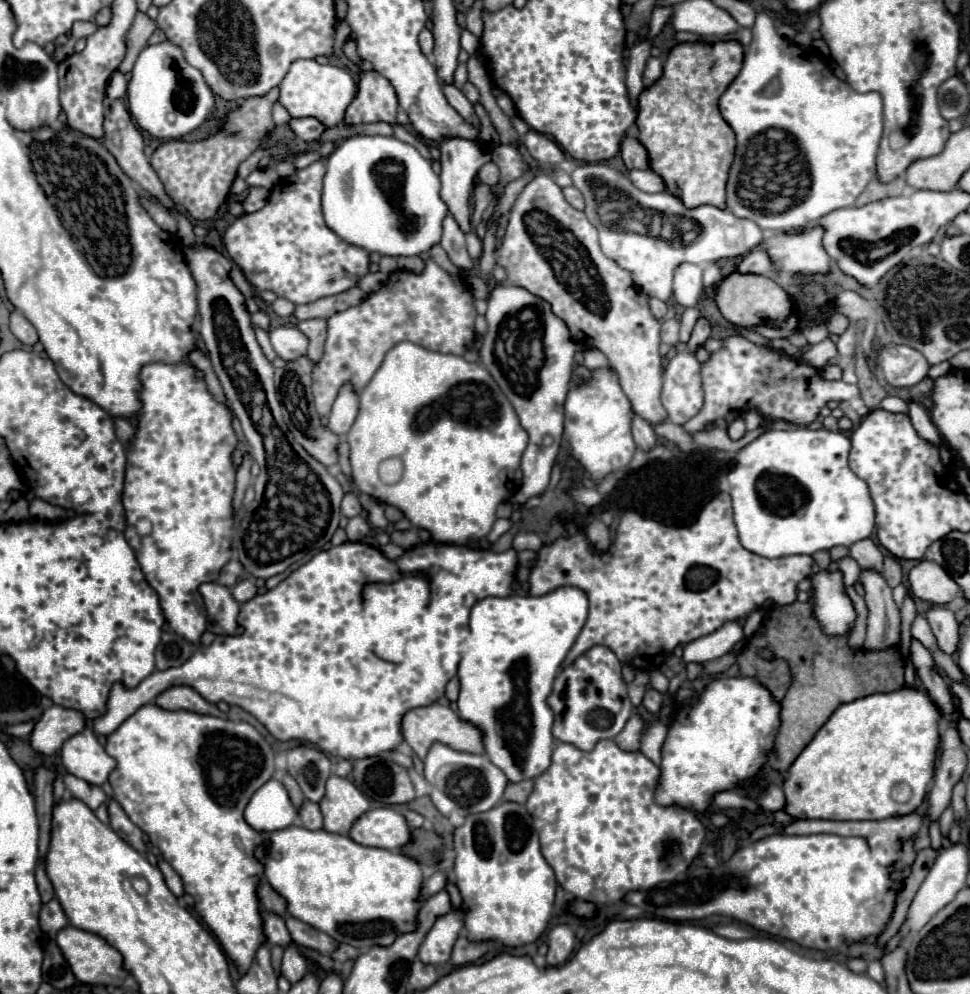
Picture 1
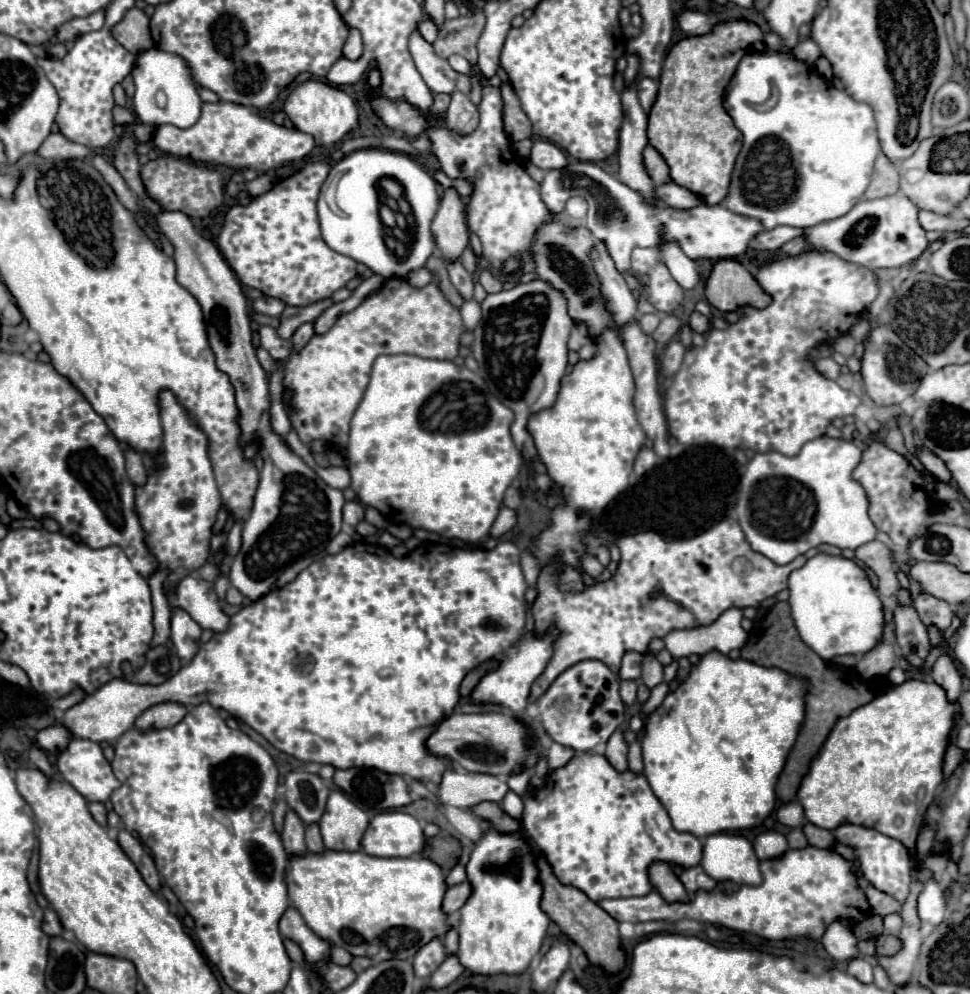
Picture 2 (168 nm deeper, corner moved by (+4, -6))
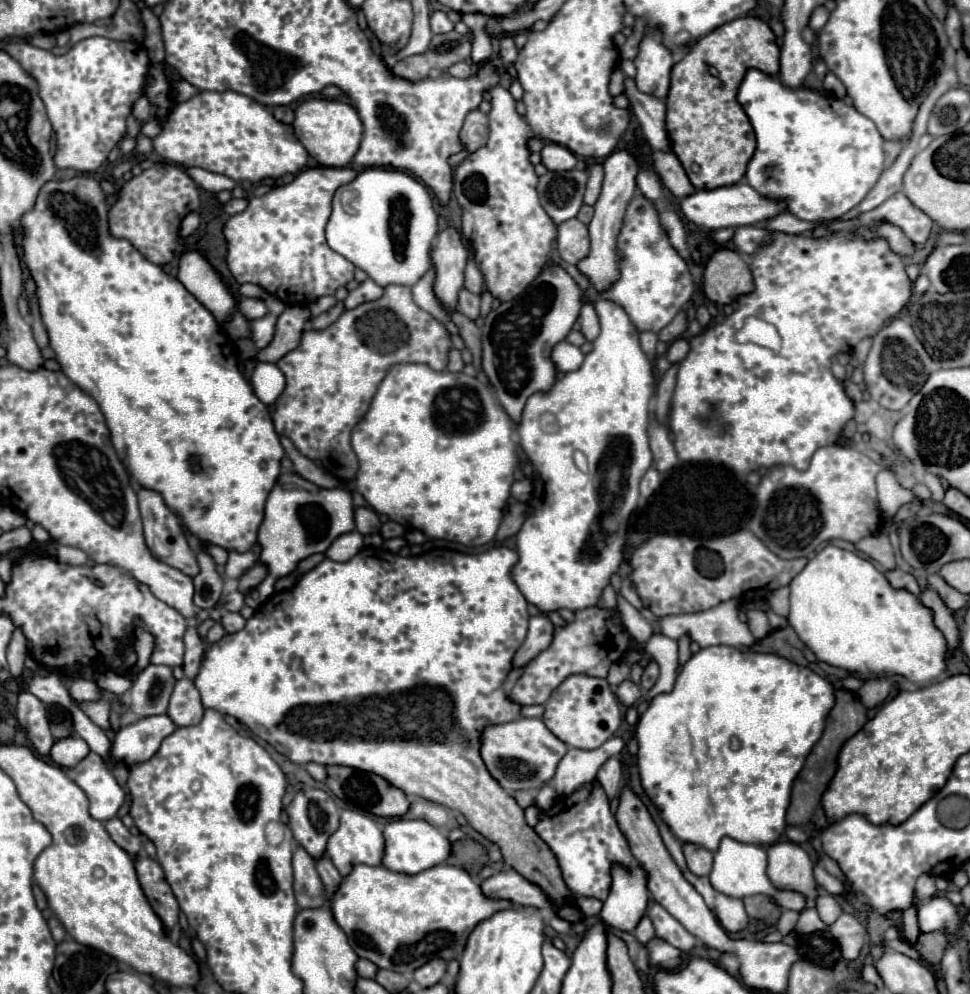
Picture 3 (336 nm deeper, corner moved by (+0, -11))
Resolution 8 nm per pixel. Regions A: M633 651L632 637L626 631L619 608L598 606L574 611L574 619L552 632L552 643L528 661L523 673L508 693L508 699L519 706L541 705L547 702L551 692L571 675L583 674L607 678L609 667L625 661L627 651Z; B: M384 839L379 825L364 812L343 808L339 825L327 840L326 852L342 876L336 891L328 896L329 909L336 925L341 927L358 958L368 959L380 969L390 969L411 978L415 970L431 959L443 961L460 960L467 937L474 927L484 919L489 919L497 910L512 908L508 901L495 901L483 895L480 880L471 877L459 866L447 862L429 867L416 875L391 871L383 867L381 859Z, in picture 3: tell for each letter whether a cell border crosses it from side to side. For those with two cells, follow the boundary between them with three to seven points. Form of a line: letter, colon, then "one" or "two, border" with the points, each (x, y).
A: one
B: two, border (380, 864), (357, 863), (342, 876)

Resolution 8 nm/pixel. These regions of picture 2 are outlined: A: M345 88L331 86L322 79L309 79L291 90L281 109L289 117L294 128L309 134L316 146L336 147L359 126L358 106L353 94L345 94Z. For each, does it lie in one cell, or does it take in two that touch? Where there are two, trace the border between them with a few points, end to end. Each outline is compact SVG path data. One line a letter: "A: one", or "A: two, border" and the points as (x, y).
A: one

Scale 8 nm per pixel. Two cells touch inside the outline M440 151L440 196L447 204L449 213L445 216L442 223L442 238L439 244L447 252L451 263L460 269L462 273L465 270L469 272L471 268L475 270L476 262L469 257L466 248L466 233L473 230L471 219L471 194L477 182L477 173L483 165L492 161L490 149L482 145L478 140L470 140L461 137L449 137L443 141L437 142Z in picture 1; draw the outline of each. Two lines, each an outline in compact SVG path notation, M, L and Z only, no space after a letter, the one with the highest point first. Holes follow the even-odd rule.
M449 137L437 142L440 151L440 196L447 204L449 213L455 217L456 224L463 232L469 233L473 230L471 219L471 194L477 182L477 173L483 165L492 161L490 149L482 145L478 140L470 140L461 137Z
M447 213L442 223L442 238L439 244L444 252L447 252L451 263L462 273L476 268L476 262L469 257L465 236L466 232L463 232L459 224L456 224L455 217Z

